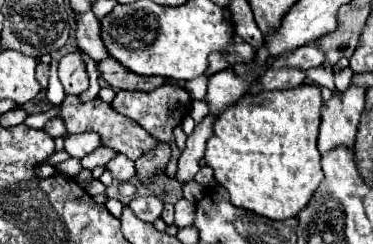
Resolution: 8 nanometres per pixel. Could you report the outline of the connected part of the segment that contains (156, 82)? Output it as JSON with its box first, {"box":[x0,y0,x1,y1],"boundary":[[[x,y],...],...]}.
{"box":[99,59,167,91],"boundary":[[[111,59],[109,61],[101,61],[99,63],[101,69],[101,77],[113,87],[113,89],[127,89],[127,91],[153,91],[161,85],[167,83],[165,77],[145,77],[145,75],[137,75],[131,73],[129,69],[125,69],[119,61]]]}

